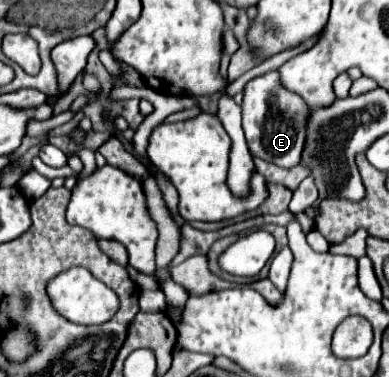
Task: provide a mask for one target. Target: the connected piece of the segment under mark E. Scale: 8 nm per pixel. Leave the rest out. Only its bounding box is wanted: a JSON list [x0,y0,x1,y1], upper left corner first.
[242,71,310,167]

